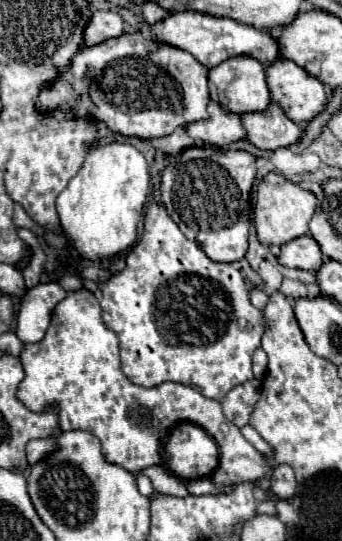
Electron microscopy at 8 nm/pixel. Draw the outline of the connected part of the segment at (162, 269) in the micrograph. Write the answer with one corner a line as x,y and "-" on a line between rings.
151,205
145,213
143,233
127,255
127,267
109,281
99,283
95,297
99,299
103,321
121,341
123,373
137,385
155,387
165,381
189,385
207,399
221,401
233,387
253,379
251,357
261,343
263,313
249,301
247,285
231,263
211,261
201,247
187,239
163,205

